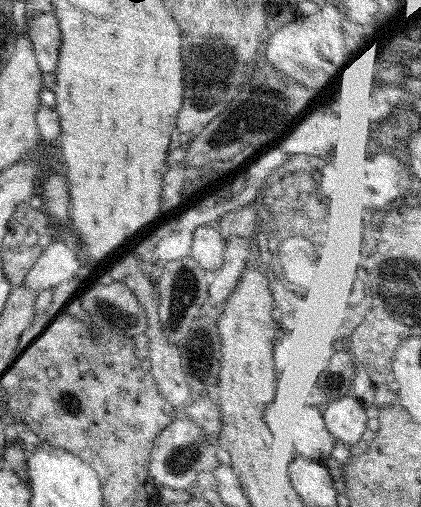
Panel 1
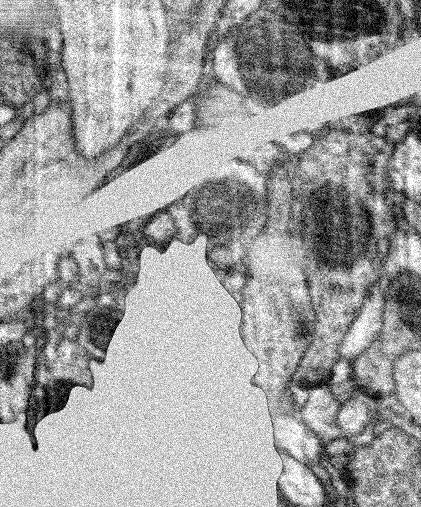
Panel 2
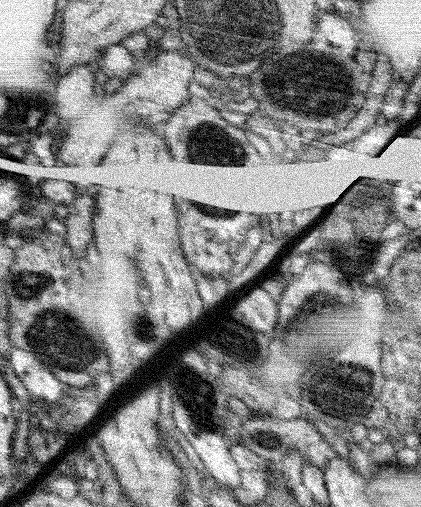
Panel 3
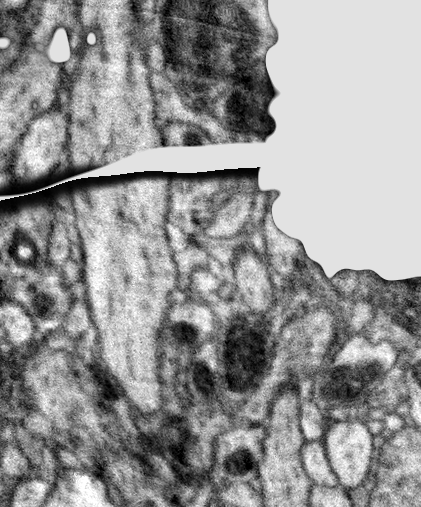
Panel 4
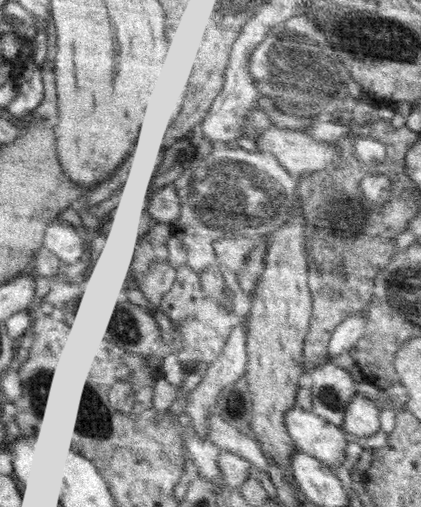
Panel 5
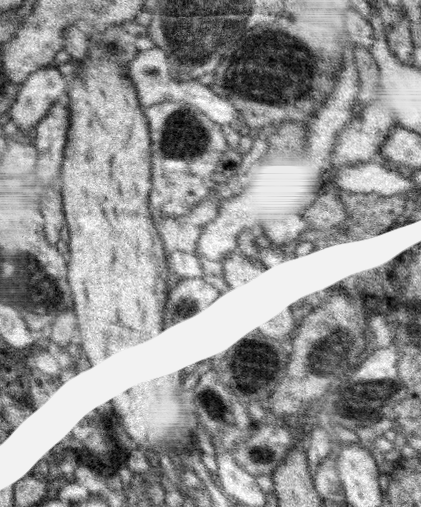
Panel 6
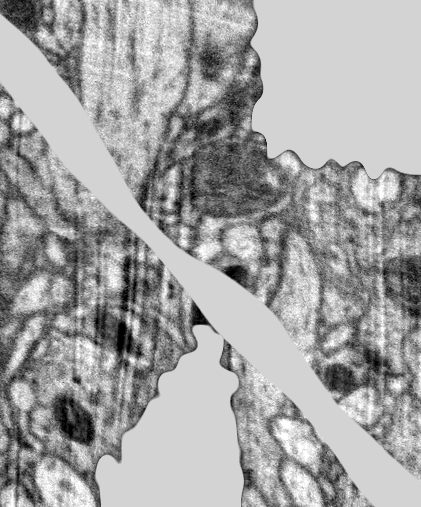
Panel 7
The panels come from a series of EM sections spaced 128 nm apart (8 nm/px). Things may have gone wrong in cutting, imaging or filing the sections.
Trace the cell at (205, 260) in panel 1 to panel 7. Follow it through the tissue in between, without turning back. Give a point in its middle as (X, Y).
(242, 241)

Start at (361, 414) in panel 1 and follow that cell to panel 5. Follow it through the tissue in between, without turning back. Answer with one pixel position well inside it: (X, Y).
(362, 419)

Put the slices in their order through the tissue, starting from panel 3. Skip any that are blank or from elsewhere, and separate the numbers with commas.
3, 6, 4, 1, 7, 5, 2

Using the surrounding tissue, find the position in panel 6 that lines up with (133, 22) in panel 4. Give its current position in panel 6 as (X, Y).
(130, 20)

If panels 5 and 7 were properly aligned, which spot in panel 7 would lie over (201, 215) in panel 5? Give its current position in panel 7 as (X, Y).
(200, 201)

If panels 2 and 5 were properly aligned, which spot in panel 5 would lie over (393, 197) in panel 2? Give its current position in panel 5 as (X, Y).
(402, 193)

